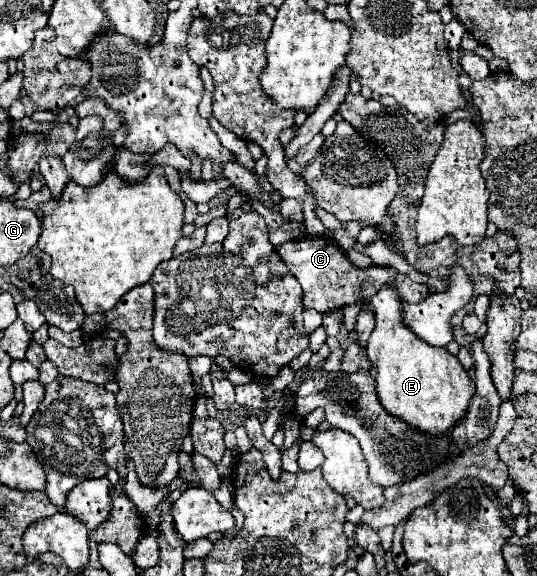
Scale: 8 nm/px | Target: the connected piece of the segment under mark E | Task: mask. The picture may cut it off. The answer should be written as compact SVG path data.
M385 284L375 296L367 300L375 314L375 328L365 346L369 360L375 366L377 396L387 412L403 418L413 428L429 434L449 432L463 416L469 400L475 392L475 384L469 374L445 348L425 344L419 336L413 336L401 320L401 304L405 304L395 292L393 284Z

